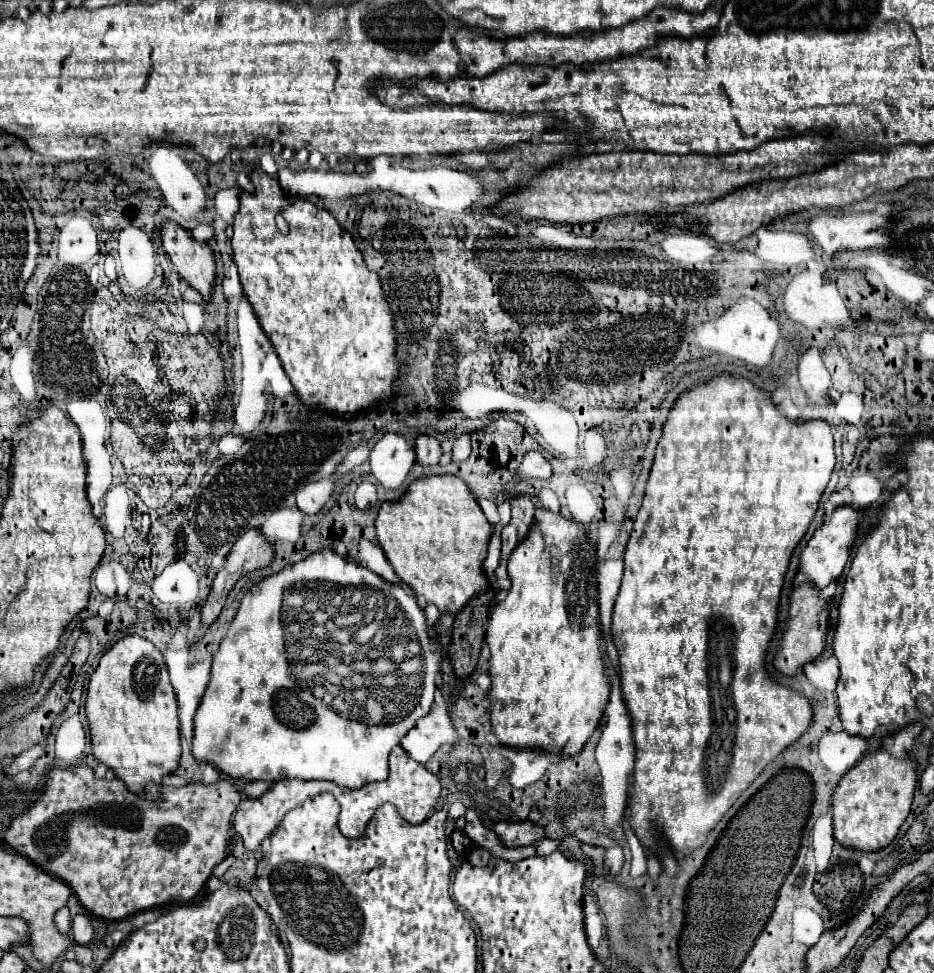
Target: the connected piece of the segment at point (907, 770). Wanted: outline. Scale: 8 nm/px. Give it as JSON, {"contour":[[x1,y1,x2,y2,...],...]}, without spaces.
{"contour":[[884,747,870,749,862,761,844,773,834,797,834,837,844,847,864,851,884,849,898,833,900,825,910,813,914,789,918,781,918,761,910,755,898,759]]}

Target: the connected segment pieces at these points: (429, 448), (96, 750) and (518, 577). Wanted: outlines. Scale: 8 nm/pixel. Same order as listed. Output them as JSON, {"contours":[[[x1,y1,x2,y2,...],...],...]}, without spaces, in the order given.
{"contours":[[[422,433,416,437,416,461,422,465,436,465,442,457,440,441,434,435]],[[138,635,122,637,102,655,96,671,90,677,86,697,86,717,90,723,92,753,98,763,104,763,114,775,126,783,128,791,146,795,146,785,162,785,166,775,172,775,180,763,180,733,178,733,178,703,168,679,168,669,162,653,146,639]],[[536,509,534,513,534,523,528,535,518,543,518,547,512,551,508,559,508,575,512,581,510,591,506,597,502,597,496,607,492,609,490,621,486,625,486,643,490,647,490,677,492,677,492,689,490,689,490,723,492,731,498,737,498,741,506,747,516,747,516,749,548,749,554,753,580,753,588,737,592,735,594,727,598,725,602,711,608,703,610,695,610,677,606,675,606,655,602,651,602,631,600,631,600,611,598,611,598,581,596,581,596,565,598,565,598,555,596,555,596,543,588,537,586,529,582,523,564,517,562,513,554,513,550,509]]]}

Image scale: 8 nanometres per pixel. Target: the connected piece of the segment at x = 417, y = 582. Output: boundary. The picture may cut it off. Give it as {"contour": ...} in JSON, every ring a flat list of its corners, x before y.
{"contour":[[430,475,410,483,408,491,398,501,384,501,376,517,376,537,384,549,396,575,416,593,424,595,428,603,434,603,440,613,460,611,476,591,488,587,488,579,482,573,482,563,486,559,488,541,492,525,478,507,468,485,456,475]]}

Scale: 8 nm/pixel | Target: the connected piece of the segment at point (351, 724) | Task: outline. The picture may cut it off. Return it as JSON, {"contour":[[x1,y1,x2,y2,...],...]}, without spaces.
{"contour":[[322,549,322,551,310,553,304,561,288,565,280,573,262,579,244,595,238,607,238,613,230,623,228,635,220,643,214,655,212,677,202,697,202,703,194,715,192,753,196,761,214,763,222,773,236,779,244,777,250,781,256,781,256,779,278,781,284,777,298,777,298,779,334,781,336,785,348,787,348,789,360,789,372,781,384,781,388,775,388,755,392,747,398,745,412,727,416,727,418,719,430,713,434,703,436,677,442,667,442,643,438,637,434,637,432,631,434,627,426,623,424,609,418,605,414,593,404,583,388,583,380,575,372,573,368,567,358,565,356,561,350,561,346,557,340,557,334,549]]}

